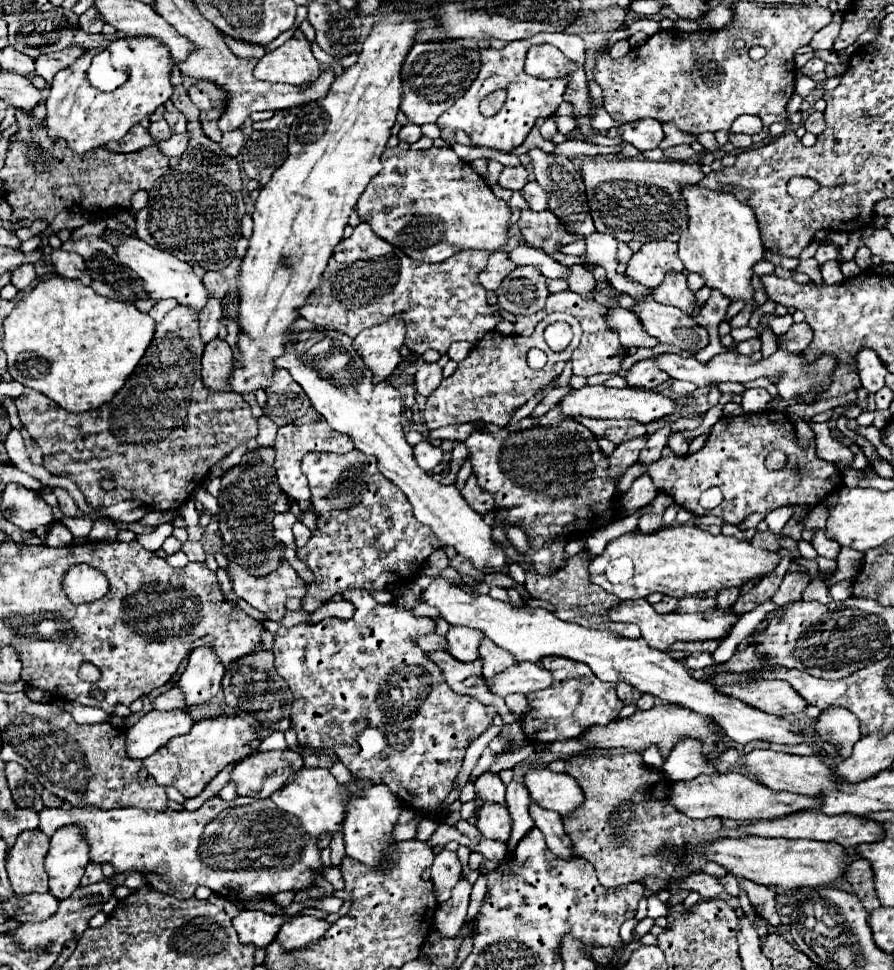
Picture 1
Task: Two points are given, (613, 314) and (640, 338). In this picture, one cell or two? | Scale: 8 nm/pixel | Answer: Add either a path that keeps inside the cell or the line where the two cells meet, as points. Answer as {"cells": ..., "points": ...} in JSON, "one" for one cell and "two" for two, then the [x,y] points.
{"cells":"one","points":[[628,327]]}

